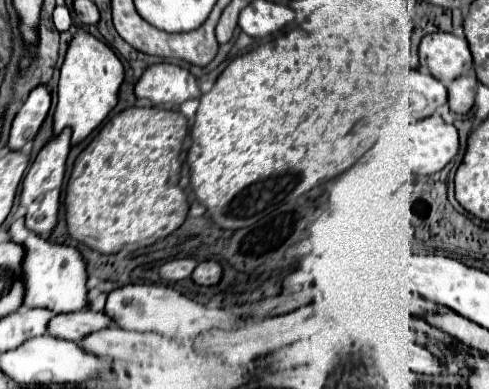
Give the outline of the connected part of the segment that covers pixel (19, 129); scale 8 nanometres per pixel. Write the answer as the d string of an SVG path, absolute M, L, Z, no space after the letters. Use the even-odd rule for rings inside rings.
M43 85L35 87L31 91L29 99L23 103L23 107L19 109L19 113L13 119L11 135L9 135L9 143L7 143L7 147L11 151L21 151L21 147L35 137L49 107L51 107L51 95L49 95L47 87L43 87Z

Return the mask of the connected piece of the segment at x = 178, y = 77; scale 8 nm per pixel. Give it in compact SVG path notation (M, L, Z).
M171 63L149 65L135 83L135 97L145 97L157 105L181 105L183 101L199 95L197 79L187 69Z

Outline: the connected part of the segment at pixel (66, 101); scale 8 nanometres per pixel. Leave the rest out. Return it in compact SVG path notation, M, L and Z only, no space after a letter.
M75 23L75 35L67 49L67 57L61 67L61 79L59 79L59 101L55 109L55 133L69 127L71 129L71 143L83 141L93 129L101 125L101 121L107 117L107 113L117 103L117 91L123 81L123 65L119 57L113 53L113 49L83 31Z

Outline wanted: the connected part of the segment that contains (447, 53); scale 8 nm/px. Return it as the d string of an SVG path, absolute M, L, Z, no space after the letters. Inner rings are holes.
M431 33L419 43L419 63L441 83L457 79L467 67L471 67L471 51L467 41L453 33Z

